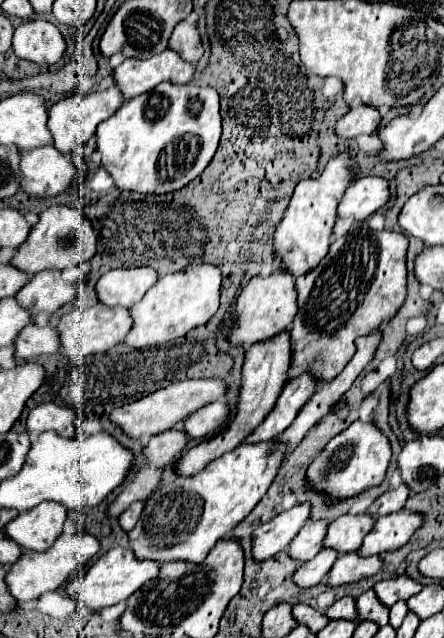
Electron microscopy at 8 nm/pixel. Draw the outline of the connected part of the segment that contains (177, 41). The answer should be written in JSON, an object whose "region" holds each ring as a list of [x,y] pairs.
{"region":[[[188,20],[178,22],[178,26],[172,32],[172,38],[170,38],[168,46],[178,50],[184,60],[196,64],[202,58],[202,54],[204,54],[204,46],[202,46],[202,38],[200,38],[200,32],[198,32],[198,24],[190,24]]]}

